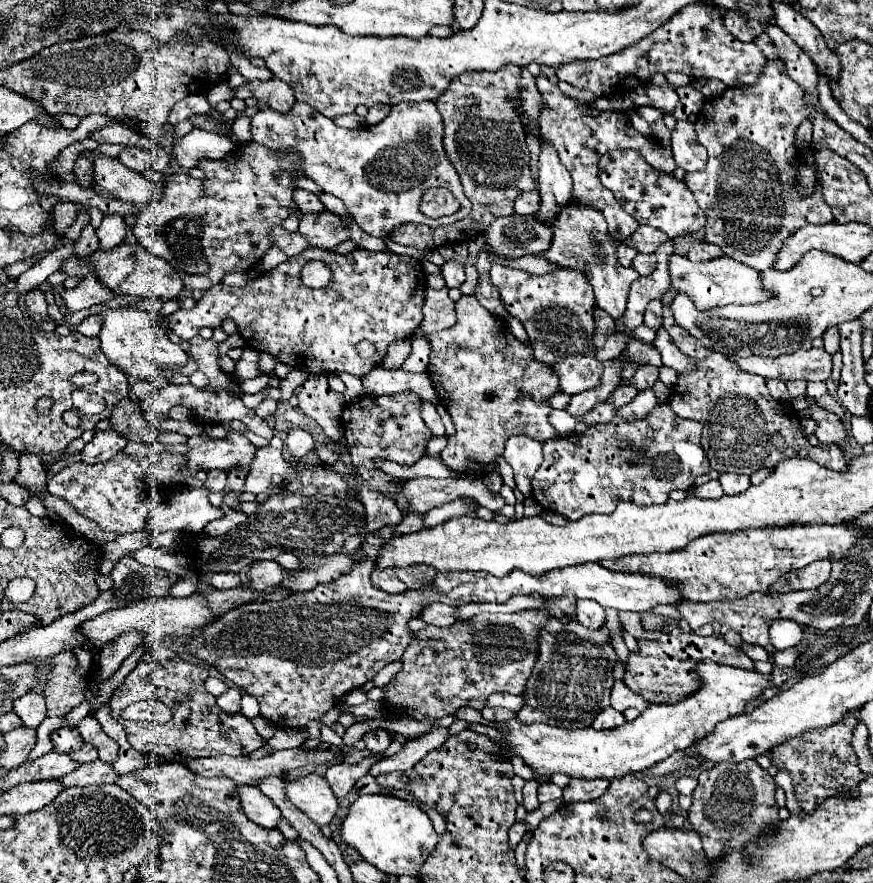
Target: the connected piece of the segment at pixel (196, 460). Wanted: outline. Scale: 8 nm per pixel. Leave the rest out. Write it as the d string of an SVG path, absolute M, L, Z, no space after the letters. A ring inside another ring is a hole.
M229 431L229 439L213 439L207 433L195 435L187 441L187 475L211 469L229 469L231 465L251 465L255 457L255 445L251 445L241 433Z

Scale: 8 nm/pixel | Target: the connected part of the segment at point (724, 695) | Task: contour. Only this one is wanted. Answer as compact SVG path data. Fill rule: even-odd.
M703 661L697 665L697 671L703 679L703 685L689 699L673 705L649 705L633 723L625 723L615 729L597 731L593 727L585 729L563 729L545 723L525 725L517 719L493 721L493 727L505 739L505 745L499 745L495 751L501 759L511 759L517 755L527 767L539 775L551 777L553 773L565 773L577 779L619 779L629 773L639 773L653 767L655 763L667 759L679 749L687 749L693 741L713 733L719 721L741 715L745 705L757 699L767 685L781 685L789 677L799 677L801 671L795 667L773 665L773 675L765 677L757 671L745 671L737 667L719 665L713 661Z

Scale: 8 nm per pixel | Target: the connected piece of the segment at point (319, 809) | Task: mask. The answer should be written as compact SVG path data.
M311 773L303 779L285 781L285 783L287 783L287 795L295 807L307 813L317 825L331 823L331 819L339 809L339 801L333 795L325 777Z

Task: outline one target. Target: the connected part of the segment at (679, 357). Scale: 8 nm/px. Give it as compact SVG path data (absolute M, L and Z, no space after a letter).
M663 327L655 333L657 337L653 339L653 347L659 351L663 365L673 367L675 371L689 371L689 367L693 367L693 361L689 361L689 357L677 349L677 345L669 339L669 333Z

